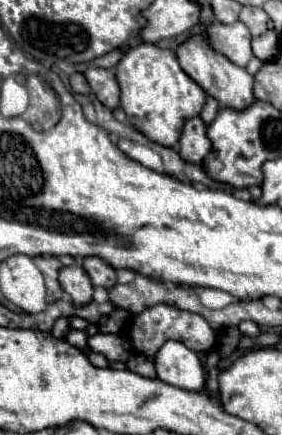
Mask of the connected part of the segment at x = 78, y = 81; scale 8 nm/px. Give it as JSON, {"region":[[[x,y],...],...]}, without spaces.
{"region":[[[72,73],[68,79],[70,79],[70,87],[72,87],[74,93],[84,93],[84,95],[90,93],[90,87],[88,87],[88,83],[86,83],[82,73]]]}

